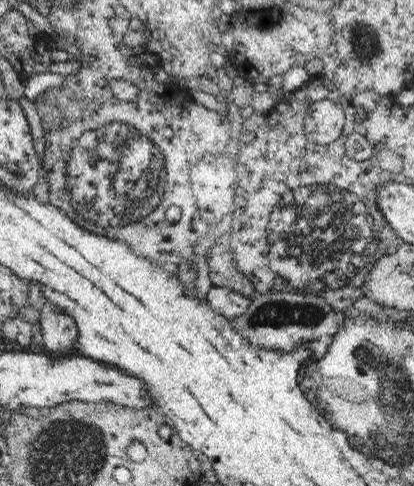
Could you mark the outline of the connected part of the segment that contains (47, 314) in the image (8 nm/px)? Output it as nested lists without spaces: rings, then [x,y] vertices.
[[[46,301],[40,311],[38,324],[41,327],[42,341],[50,355],[68,356],[76,353],[76,343],[79,339],[76,322]]]

